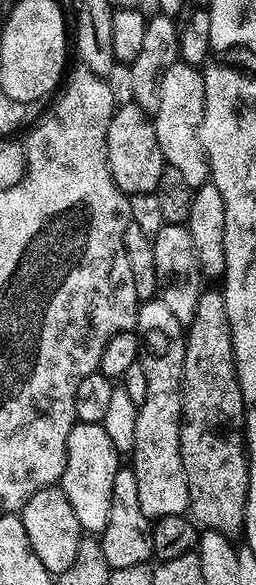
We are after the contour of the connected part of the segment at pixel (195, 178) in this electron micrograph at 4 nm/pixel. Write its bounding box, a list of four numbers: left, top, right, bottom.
[153,61,211,189]

